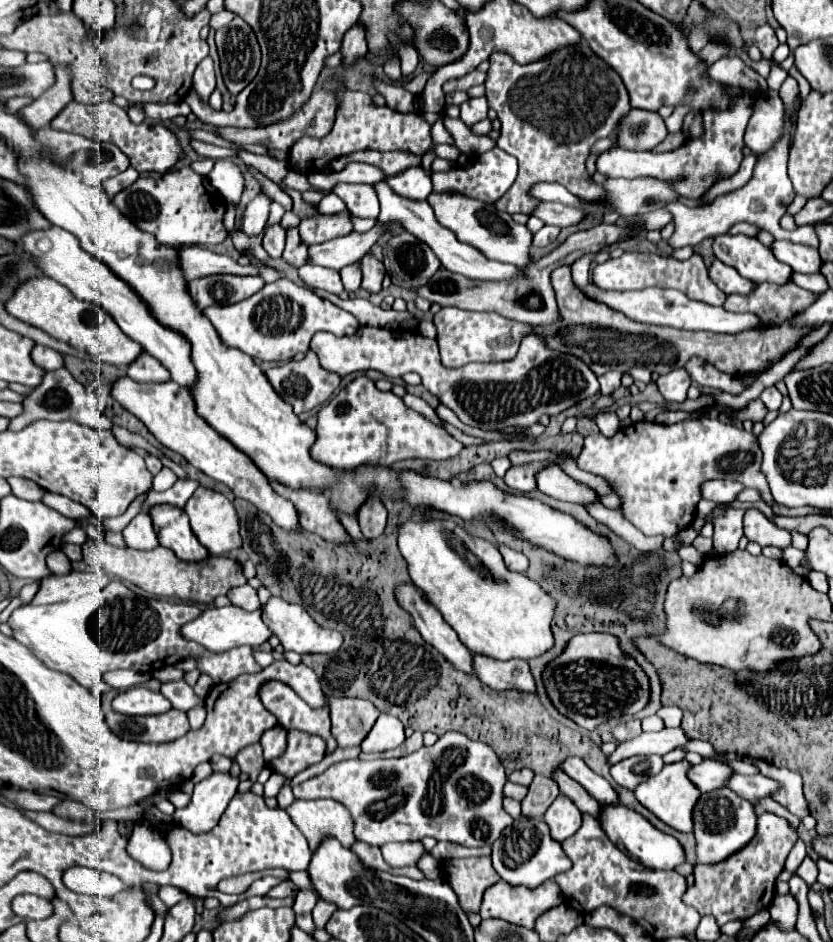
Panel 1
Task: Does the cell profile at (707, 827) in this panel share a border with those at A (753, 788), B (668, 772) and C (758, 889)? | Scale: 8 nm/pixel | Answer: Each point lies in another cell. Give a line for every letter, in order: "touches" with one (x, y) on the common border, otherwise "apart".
A: touches (740, 796)
B: touches (691, 812)
C: touches (735, 851)

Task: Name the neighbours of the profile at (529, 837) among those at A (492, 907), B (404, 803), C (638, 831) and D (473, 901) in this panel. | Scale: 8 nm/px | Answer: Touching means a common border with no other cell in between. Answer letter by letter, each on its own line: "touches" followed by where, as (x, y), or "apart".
A: touches (525, 885)
B: touches (503, 831)
C: apart
D: touches (494, 868)

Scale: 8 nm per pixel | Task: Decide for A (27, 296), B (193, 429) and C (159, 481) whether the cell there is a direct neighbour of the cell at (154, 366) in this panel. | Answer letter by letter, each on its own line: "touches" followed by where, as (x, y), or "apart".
A: touches (134, 358)
B: touches (146, 382)
C: apart

